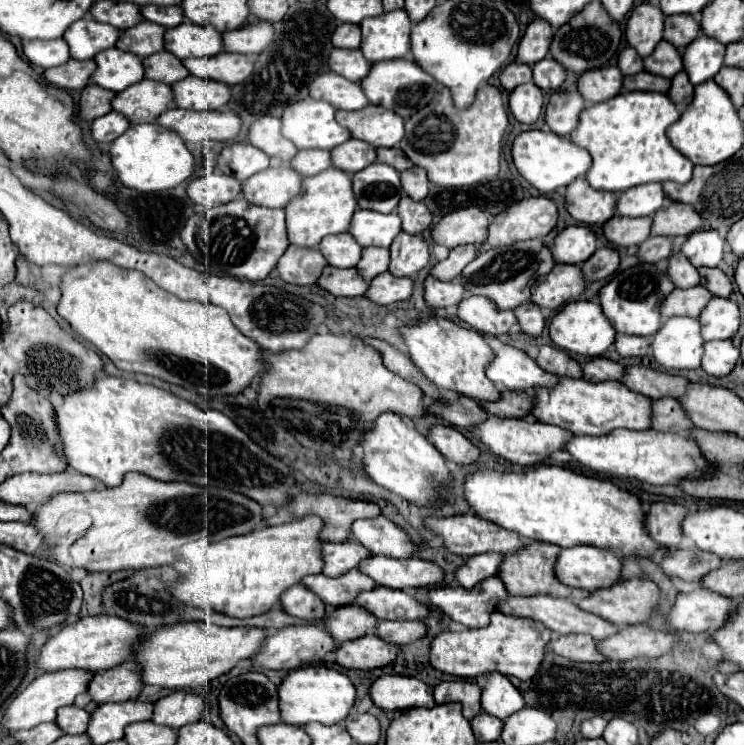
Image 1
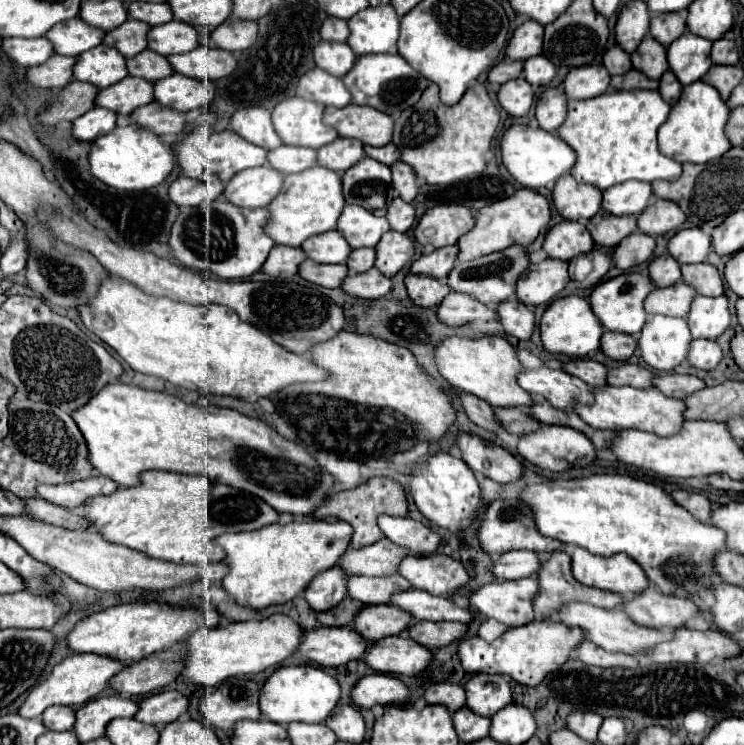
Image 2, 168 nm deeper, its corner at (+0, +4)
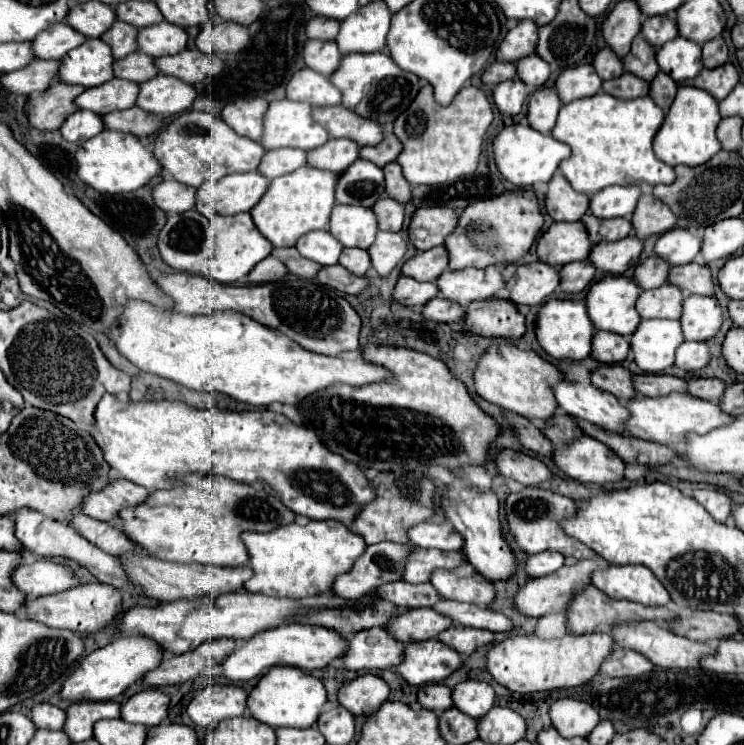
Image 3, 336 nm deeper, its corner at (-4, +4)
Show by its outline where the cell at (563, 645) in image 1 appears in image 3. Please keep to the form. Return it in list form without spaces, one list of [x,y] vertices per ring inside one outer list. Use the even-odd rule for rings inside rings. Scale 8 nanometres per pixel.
[[[614,649],[600,667],[600,673],[606,673],[610,677],[628,677],[628,675],[642,675],[648,673],[654,665],[650,659],[636,651],[626,651],[626,649]]]

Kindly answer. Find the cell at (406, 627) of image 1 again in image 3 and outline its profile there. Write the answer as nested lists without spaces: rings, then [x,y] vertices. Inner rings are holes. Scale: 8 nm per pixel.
[[[454,625],[454,627],[446,629],[446,631],[442,631],[438,635],[438,641],[446,643],[448,647],[452,647],[454,651],[458,651],[462,655],[470,655],[478,645],[492,643],[494,641],[494,633],[492,631],[484,631],[484,629]]]

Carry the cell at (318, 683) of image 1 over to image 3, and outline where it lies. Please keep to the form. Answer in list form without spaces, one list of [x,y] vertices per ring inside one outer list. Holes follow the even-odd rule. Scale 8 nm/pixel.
[[[272,667],[248,697],[248,709],[254,719],[278,729],[278,727],[312,727],[318,721],[318,715],[328,701],[324,683],[296,667]]]

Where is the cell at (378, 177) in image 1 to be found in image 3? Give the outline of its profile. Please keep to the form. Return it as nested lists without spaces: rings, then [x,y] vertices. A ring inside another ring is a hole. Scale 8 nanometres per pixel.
[[[356,159],[338,179],[336,201],[346,205],[372,207],[386,195],[382,169],[366,159]]]

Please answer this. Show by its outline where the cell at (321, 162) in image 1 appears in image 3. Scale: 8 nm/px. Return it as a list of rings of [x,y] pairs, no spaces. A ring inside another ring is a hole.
[[[266,149],[266,155],[262,157],[258,171],[264,177],[274,179],[292,173],[298,167],[304,167],[308,163],[306,155],[308,155],[306,151],[298,151],[298,149]]]

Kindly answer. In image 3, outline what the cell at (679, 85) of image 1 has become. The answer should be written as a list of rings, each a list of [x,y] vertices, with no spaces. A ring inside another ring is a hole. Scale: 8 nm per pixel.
[[[658,73],[654,77],[654,81],[650,83],[650,97],[664,109],[668,111],[668,107],[672,105],[674,97],[676,97],[676,91],[678,91],[678,85],[674,79],[670,79],[670,75],[666,73]]]

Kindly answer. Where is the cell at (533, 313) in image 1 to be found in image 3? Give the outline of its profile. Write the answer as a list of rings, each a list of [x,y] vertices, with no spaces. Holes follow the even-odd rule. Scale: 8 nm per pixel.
[[[486,299],[468,305],[464,321],[482,337],[520,339],[526,333],[526,317],[506,299]]]

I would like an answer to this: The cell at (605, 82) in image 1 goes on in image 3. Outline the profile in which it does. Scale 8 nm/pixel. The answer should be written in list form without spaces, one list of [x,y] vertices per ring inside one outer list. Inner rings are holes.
[[[592,65],[570,67],[556,81],[556,91],[562,103],[570,103],[582,97],[592,97],[600,89],[602,89],[602,79],[598,77]]]

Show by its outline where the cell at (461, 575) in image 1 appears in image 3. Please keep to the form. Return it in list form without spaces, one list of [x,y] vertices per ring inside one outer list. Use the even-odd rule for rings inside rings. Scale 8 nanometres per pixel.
[[[542,551],[536,555],[528,555],[524,569],[530,577],[542,577],[558,571],[564,565],[564,555],[558,551]]]

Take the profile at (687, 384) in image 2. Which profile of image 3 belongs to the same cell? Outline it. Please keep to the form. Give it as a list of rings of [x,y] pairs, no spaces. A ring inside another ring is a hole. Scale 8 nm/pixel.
[[[688,379],[686,383],[688,383],[688,395],[708,401],[718,401],[726,389],[726,383],[722,383],[720,379]]]

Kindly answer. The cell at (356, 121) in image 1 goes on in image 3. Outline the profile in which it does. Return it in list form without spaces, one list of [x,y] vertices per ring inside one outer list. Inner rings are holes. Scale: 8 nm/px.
[[[336,105],[336,107],[314,107],[314,121],[326,127],[330,137],[346,137],[362,145],[378,145],[384,127],[374,119],[362,119],[358,113]]]

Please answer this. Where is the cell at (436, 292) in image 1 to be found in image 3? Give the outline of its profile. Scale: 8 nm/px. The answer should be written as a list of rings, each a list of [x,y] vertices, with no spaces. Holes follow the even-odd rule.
[[[400,275],[396,289],[394,289],[394,297],[398,303],[404,305],[418,305],[422,307],[424,303],[428,303],[432,297],[438,295],[438,285],[436,283],[422,283],[410,277]]]

